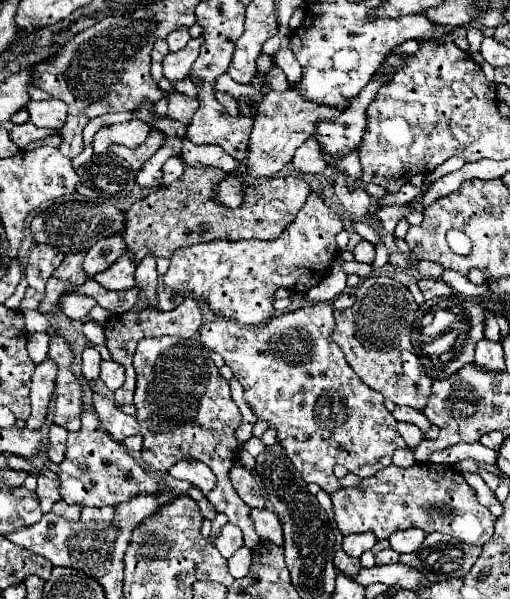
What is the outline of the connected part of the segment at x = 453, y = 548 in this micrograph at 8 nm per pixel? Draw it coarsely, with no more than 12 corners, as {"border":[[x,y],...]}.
{"border":[[431,532],[401,562],[429,582],[459,578],[481,548]]}

